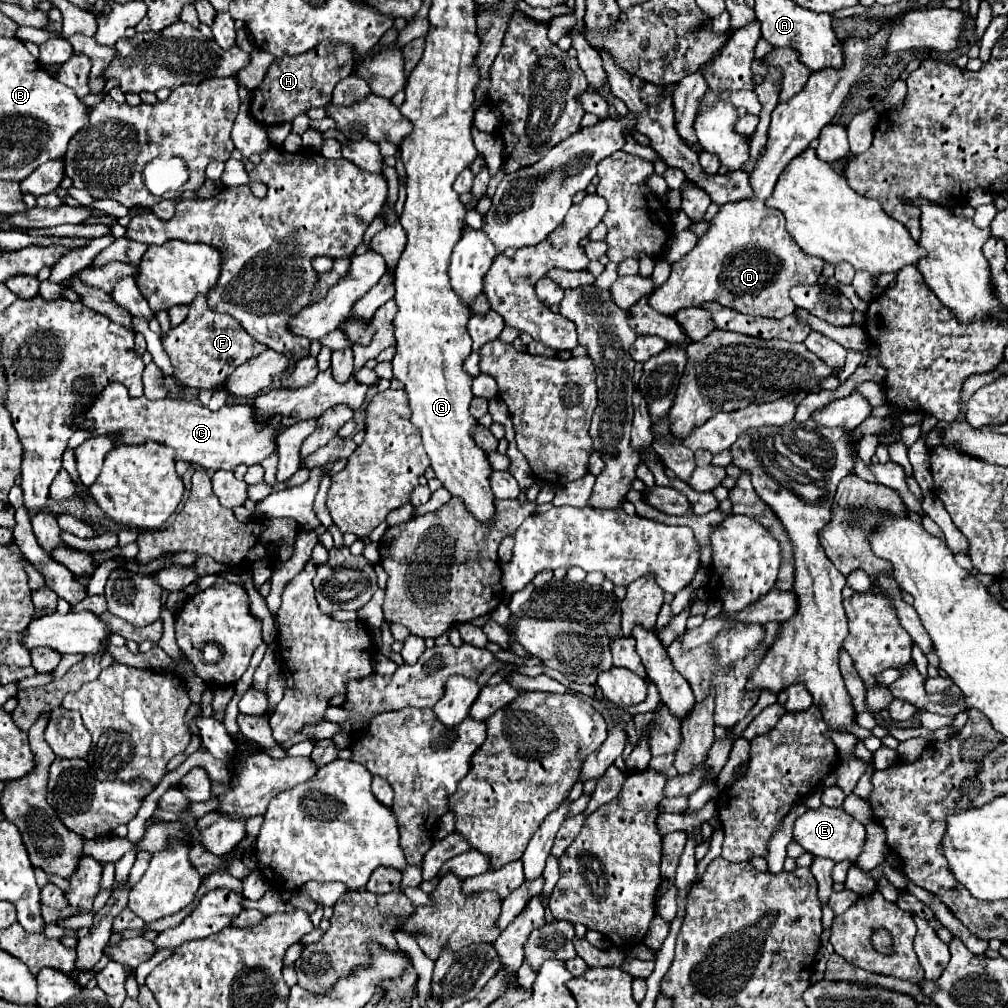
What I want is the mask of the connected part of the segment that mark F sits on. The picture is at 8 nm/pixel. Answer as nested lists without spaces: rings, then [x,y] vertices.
[[[196,296],[194,304],[190,304],[188,318],[162,338],[162,346],[172,360],[176,376],[196,390],[220,388],[236,366],[266,350],[266,346],[256,342],[232,316],[212,312],[206,304],[206,296]]]

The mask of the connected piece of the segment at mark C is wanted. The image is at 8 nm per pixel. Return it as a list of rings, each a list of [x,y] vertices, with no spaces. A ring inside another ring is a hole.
[[[112,382],[108,384],[96,398],[94,404],[90,404],[88,412],[84,412],[82,422],[90,420],[92,426],[88,428],[92,434],[96,436],[104,436],[104,434],[114,434],[116,436],[116,444],[140,444],[146,440],[154,440],[160,444],[166,444],[170,448],[174,448],[176,452],[176,460],[184,460],[190,464],[198,464],[206,470],[234,470],[238,464],[260,464],[266,456],[270,456],[276,450],[276,438],[280,434],[280,418],[272,418],[262,430],[256,430],[256,418],[254,418],[254,408],[252,404],[240,404],[240,406],[224,406],[218,412],[208,410],[202,404],[194,404],[194,402],[186,402],[186,400],[148,400],[144,396],[140,398],[130,398],[128,390],[118,384]]]

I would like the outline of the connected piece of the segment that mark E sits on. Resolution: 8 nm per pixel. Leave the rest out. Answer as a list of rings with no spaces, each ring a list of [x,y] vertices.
[[[828,806],[808,810],[796,820],[792,830],[792,840],[798,842],[806,852],[820,858],[830,858],[834,862],[842,862],[842,860],[856,862],[858,854],[862,852],[864,838],[866,838],[864,824],[854,820],[848,812],[844,812],[844,808],[828,808]]]

